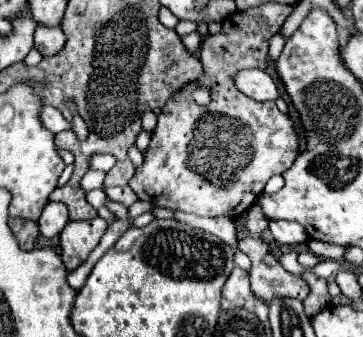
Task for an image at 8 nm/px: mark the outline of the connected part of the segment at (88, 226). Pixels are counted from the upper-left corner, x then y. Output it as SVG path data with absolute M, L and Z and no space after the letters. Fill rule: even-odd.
M99 216L83 222L69 222L59 236L61 258L65 268L75 270L79 264L83 264L89 252L99 244L105 230L107 230L107 220Z

